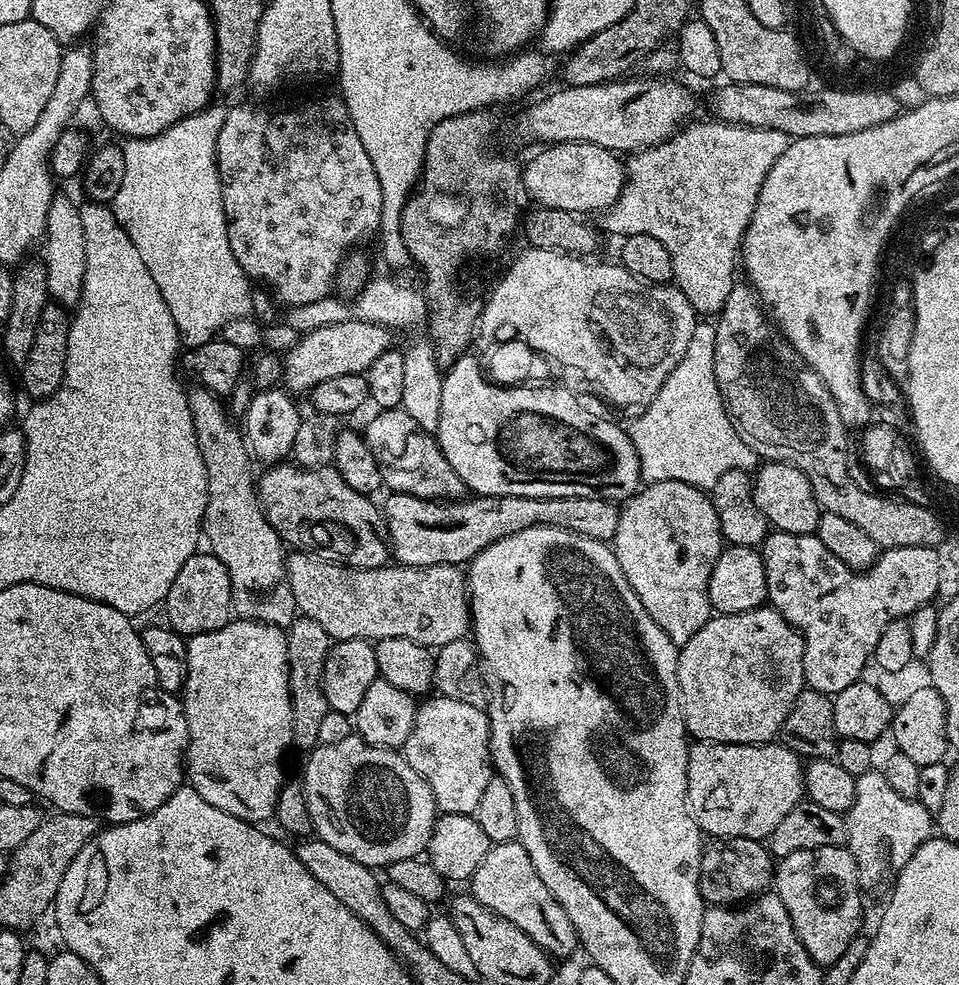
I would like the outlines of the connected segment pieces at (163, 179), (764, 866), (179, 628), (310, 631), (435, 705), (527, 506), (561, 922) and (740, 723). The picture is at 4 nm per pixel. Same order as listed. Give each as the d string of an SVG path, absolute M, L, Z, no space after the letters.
M209 105L200 112L196 112L186 119L179 120L174 126L168 127L162 134L147 136L144 139L127 139L123 143L123 154L125 155L125 177L122 180L121 189L118 190L110 205L112 213L118 220L119 225L130 235L130 240L134 242L138 249L138 254L142 257L142 262L146 263L146 268L153 275L154 282L162 293L162 298L170 310L171 317L174 318L176 329L180 334L181 345L188 350L205 345L210 339L215 337L225 326L234 320L249 317L253 310L254 286L251 277L248 277L242 266L238 265L238 260L234 252L230 249L228 223L225 218L225 206L222 204L222 192L220 175L217 166L217 142L222 123L226 120L228 108L223 106Z
M726 836L716 838L711 841L712 845L705 847L700 853L700 896L704 899L705 905L708 906L736 906L741 902L747 902L760 895L773 883L774 880L774 857L767 847L759 840L751 840L750 838L738 838L737 836Z
M207 550L197 551L196 555L186 558L182 570L178 570L178 578L174 578L174 586L170 586L162 608L168 611L167 627L185 638L226 626L234 616L230 574L226 566L222 566L222 562L218 562L218 558Z
M300 616L286 629L288 637L288 685L292 703L292 742L298 749L311 750L320 744L318 729L322 718L330 711L322 686L326 654L334 641L331 636L310 618Z
M439 694L433 697L417 707L414 730L410 730L410 738L406 738L402 755L428 783L441 813L471 816L478 810L486 782L490 782L494 774L488 713L470 702L458 702Z
M392 492L388 501L383 501L384 524L388 528L388 542L395 563L406 566L434 566L435 564L467 565L488 544L514 534L530 526L545 524L570 530L574 534L586 534L611 542L616 537L620 508L613 501L597 496L575 496L574 498L522 498L521 496L477 496L458 500L427 500L412 496L409 492Z
M507 840L505 844L492 844L489 847L486 858L482 858L478 870L474 870L470 887L472 887L471 895L475 896L478 902L482 902L482 906L494 910L494 914L502 914L506 922L514 922L514 926L518 926L522 934L526 934L538 947L545 949L549 956L559 958L570 955L574 950L577 951L576 931L570 918L566 918L566 910L562 910L554 894L546 890L546 882L538 878L538 870L534 870L534 862L530 862L530 854L526 854L526 850L516 840Z
M771 606L746 610L742 614L713 615L712 619L706 622L706 626L702 626L702 630L698 630L694 638L690 638L690 642L679 645L676 653L676 681L680 687L680 705L689 737L696 742L714 744L766 744L775 741L786 722L786 714L790 714L790 706L794 706L794 698L798 698L798 694L806 687L803 657L804 639L801 638L799 630L789 626L786 618L782 618L782 614Z

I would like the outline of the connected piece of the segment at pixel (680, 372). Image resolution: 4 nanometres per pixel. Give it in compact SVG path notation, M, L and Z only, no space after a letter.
M698 322L690 334L690 346L682 354L682 362L670 370L670 378L662 382L662 390L643 409L632 428L627 429L640 459L640 475L645 481L686 482L695 488L710 490L726 470L757 467L756 451L738 438L738 430L728 417L718 382L714 378L714 338L712 322Z

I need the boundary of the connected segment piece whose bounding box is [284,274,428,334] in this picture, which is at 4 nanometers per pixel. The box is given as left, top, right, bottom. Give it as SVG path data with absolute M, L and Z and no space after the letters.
M384 274L388 276L373 275L364 284L361 292L355 293L352 308L344 299L336 294L329 294L326 298L318 298L318 302L303 303L302 306L287 309L284 322L292 328L296 328L301 334L313 332L327 324L337 324L343 320L361 320L362 322L374 322L389 330L396 328L420 328L425 327L428 318L428 304L425 300L425 289L407 280L404 274Z

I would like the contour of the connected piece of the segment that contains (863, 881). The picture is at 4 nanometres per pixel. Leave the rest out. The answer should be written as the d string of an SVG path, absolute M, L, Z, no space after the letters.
M873 770L856 777L856 789L854 790L854 806L846 814L846 834L848 839L846 847L854 858L858 870L858 882L861 889L876 888L888 876L888 864L893 864L893 869L899 868L926 842L934 832L934 816L926 805L920 804L919 799L911 800L902 794L896 793L886 782L883 771Z

